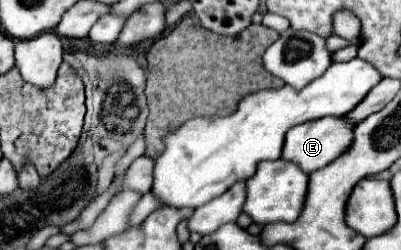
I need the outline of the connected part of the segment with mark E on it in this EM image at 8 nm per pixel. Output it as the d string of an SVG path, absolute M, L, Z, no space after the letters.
M325 116L319 120L299 124L287 132L281 158L299 164L305 172L311 174L315 170L325 168L333 160L337 160L353 144L353 130L355 130L355 124L347 116Z

